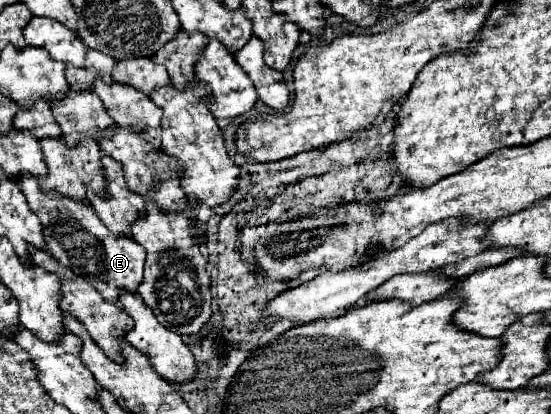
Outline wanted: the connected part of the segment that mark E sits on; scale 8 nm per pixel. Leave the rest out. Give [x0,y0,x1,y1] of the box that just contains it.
[18,174,146,302]

